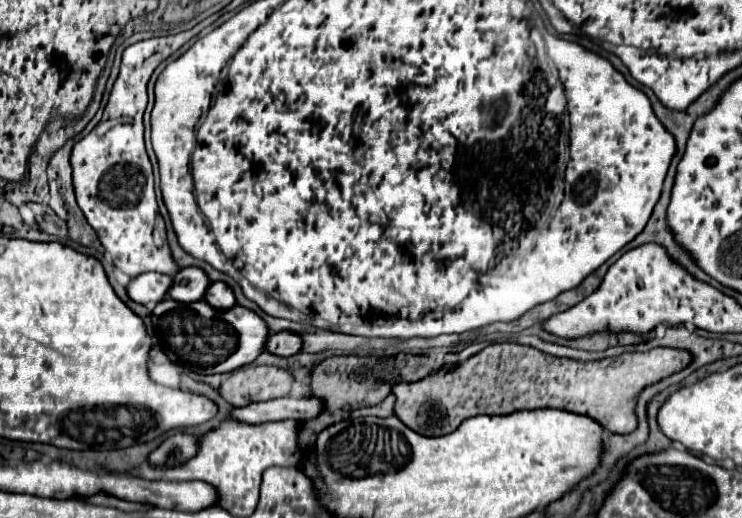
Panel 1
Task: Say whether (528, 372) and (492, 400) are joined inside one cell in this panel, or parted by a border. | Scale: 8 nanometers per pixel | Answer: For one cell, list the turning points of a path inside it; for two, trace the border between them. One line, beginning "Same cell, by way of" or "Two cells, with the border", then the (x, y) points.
Same cell, by way of (509, 388)

